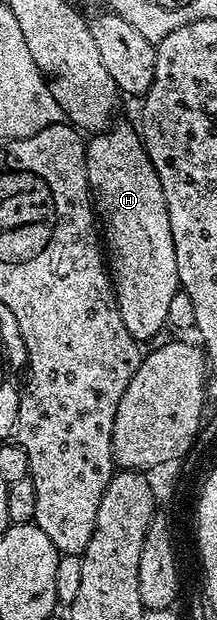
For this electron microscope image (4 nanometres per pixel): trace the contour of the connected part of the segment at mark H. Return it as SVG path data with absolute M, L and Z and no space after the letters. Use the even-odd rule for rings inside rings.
M117 125L110 131L94 134L90 138L91 141L86 142L87 182L91 188L98 220L103 228L101 237L109 254L109 276L113 282L115 302L121 311L121 323L125 323L129 335L133 335L136 341L146 343L150 337L164 332L169 303L173 295L180 292L177 259L173 251L173 231L169 231L165 191L161 191L161 179L149 159L147 148L143 146L143 138L136 130L134 133L129 126Z

